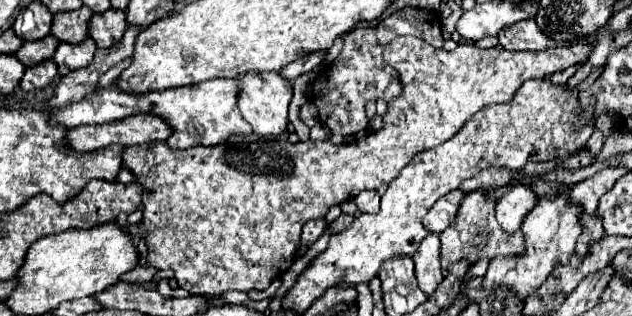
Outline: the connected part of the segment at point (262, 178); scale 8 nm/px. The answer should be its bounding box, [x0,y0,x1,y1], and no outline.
[122,37,594,299]

